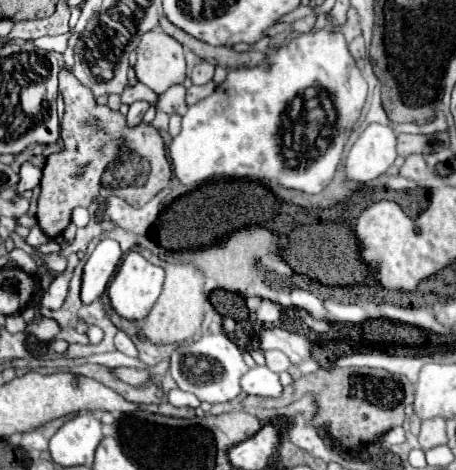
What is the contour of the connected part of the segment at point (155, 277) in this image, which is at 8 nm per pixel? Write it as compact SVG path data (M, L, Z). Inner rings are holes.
M130 251L122 265L118 267L110 287L108 287L108 293L110 293L110 303L114 307L114 311L124 317L124 319L130 319L130 321L140 321L144 319L150 309L154 307L156 299L160 297L160 291L162 291L162 283L164 283L164 269L162 267L156 267L152 263L148 263L140 253L136 251Z

